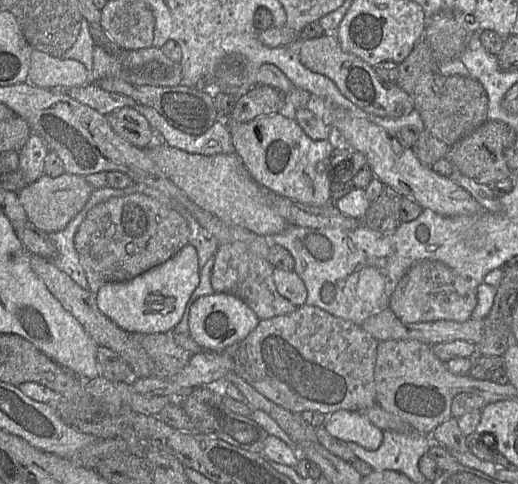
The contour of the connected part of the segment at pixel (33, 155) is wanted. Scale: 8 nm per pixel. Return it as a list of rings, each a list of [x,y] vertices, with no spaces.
[[[32,132],[19,151],[19,170],[24,181],[31,184],[44,174],[44,159],[49,152],[45,140]]]

